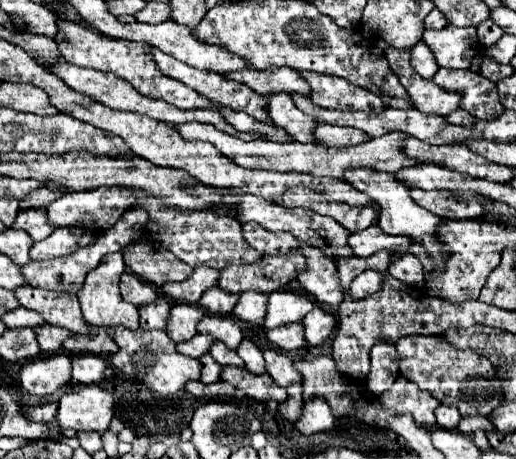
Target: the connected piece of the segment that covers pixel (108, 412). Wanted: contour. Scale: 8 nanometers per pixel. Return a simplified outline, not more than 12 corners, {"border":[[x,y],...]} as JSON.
{"border":[[99,386],[63,394],[59,430],[105,432],[113,394]]}

